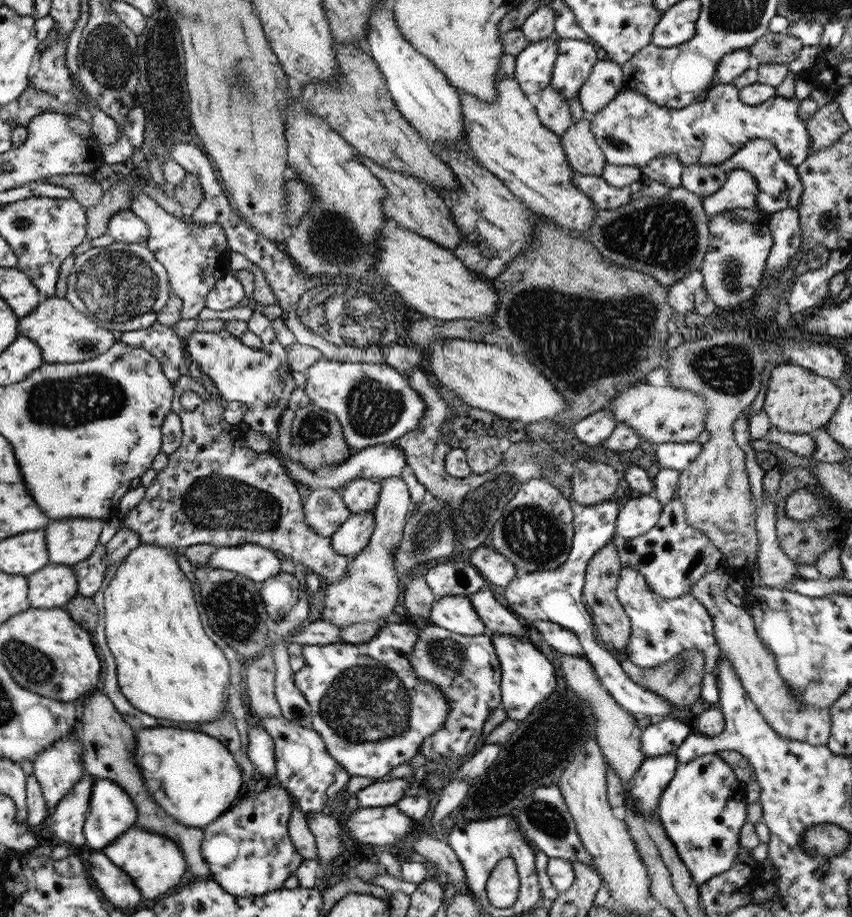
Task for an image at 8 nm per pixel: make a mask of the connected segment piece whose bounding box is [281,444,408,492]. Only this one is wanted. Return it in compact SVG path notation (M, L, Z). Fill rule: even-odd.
M380 444L377 446L368 446L366 449L355 451L342 465L336 467L325 467L320 470L308 470L304 469L302 464L296 461L296 458L292 461L281 458L281 463L288 470L289 476L297 482L302 483L306 487L310 487L310 491L328 488L330 490L343 491L344 484L357 480L358 478L366 478L377 480L380 482L386 478L401 477L404 471L408 468L407 459L405 453L393 444Z

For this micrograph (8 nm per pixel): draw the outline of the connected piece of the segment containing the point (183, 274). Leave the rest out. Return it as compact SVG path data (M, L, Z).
M142 190L134 192L130 210L150 227L150 237L145 244L166 267L171 293L182 299L182 318L196 318L204 310L208 293L216 282L234 272L228 264L230 247L227 245L224 229L218 223L200 225L193 222L191 216L178 218L174 214L168 214L150 194Z

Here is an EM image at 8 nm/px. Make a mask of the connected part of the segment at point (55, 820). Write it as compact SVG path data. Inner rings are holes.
M87 774L71 788L59 804L56 804L54 812L47 814L43 824L56 835L58 840L76 848L82 847L86 843L83 825L86 824L91 810L94 786L94 778Z

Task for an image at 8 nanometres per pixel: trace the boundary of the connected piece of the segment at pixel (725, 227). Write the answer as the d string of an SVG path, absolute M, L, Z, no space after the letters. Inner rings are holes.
M719 213L708 222L710 244L700 266L703 288L718 308L718 314L737 311L744 300L752 299L759 286L774 241L766 221L758 223L739 222L731 214Z

